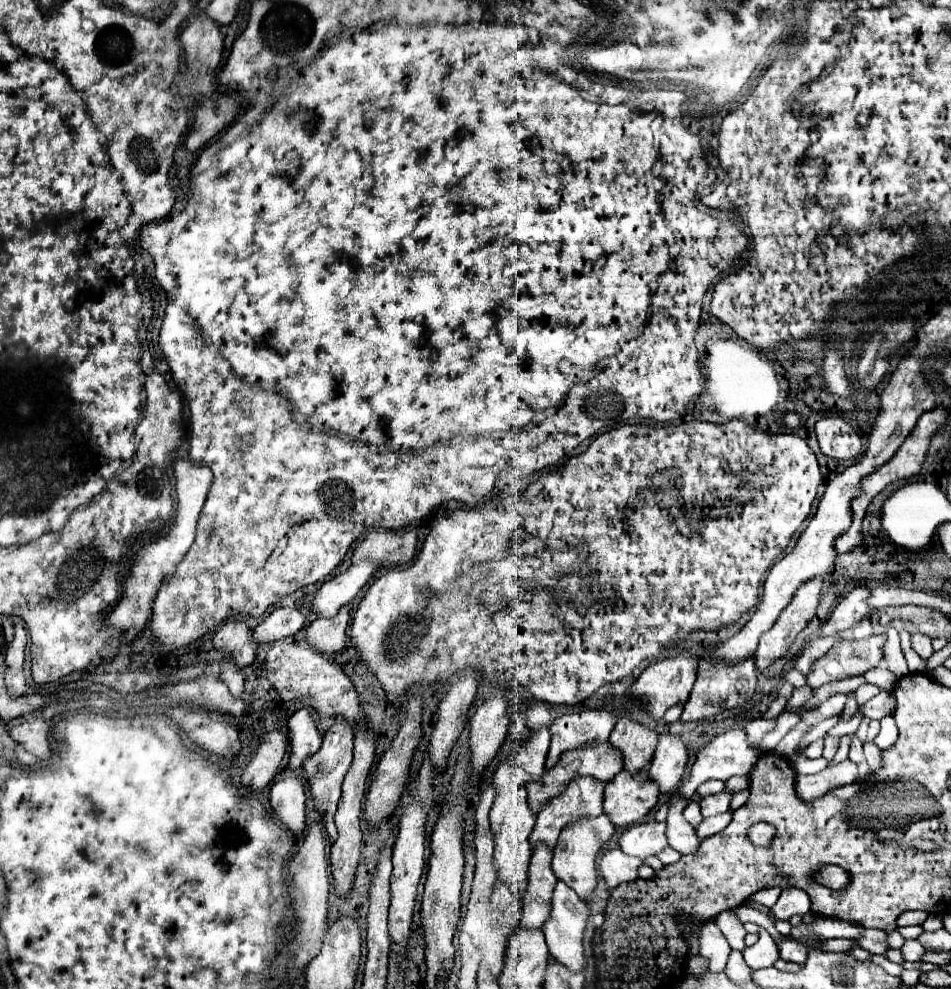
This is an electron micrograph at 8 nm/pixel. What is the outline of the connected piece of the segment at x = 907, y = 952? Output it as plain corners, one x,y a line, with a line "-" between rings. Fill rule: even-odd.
906,941
904,947
902,947
902,953
904,953
904,957
908,961
918,961
922,957
924,949
922,949
922,945
918,941

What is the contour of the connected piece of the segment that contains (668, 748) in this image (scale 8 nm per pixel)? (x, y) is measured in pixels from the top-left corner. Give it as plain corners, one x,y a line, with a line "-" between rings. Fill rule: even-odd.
660,735
654,759
648,769
648,777
658,785
660,795
668,795
680,787
682,775
686,771
688,753
682,737
678,735

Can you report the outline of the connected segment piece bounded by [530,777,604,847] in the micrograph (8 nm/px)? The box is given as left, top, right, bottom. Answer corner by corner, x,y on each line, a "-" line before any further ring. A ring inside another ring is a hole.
578,777
574,779
566,791
552,799
536,817
536,825
534,825
534,831
530,835
530,845
536,847
536,843
544,843
548,847
554,847
556,841
558,841
558,835
560,831
570,825
572,821
576,819
582,819
582,817
598,817
602,815
602,797
604,797
604,785
598,783
596,779
590,779
590,777

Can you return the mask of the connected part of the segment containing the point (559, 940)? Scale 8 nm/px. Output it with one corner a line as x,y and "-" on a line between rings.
558,881
556,889
554,889
554,897
552,897
552,917
546,921
542,931
546,937
550,957
574,973
580,973
586,969
582,941
584,941
584,929
586,929
588,917
590,917
590,909
586,907
586,903
582,903
580,897
566,883

